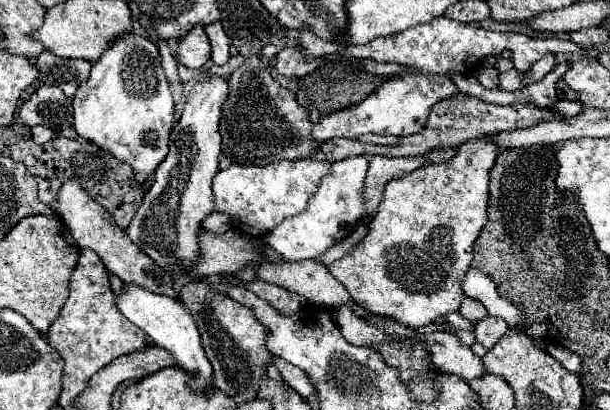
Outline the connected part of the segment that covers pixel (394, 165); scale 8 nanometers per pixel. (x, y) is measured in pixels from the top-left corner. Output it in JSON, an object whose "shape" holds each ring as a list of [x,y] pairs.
{"shape":[[[376,155],[370,159],[370,169],[364,185],[364,195],[366,195],[366,211],[368,217],[376,213],[376,207],[382,201],[382,191],[386,181],[408,175],[420,167],[428,165],[428,159],[422,155],[410,155],[410,157],[382,157]]]}

